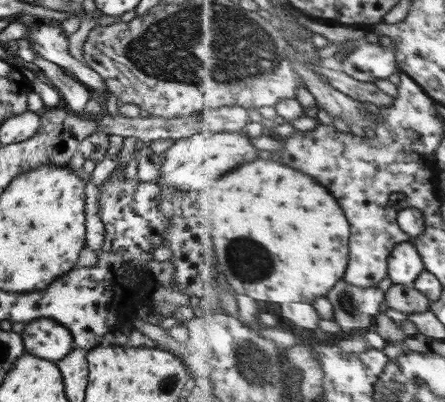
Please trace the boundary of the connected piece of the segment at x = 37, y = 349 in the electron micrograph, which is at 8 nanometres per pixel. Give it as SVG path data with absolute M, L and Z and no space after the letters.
M47 318L26 323L19 336L24 354L52 362L62 359L73 341L70 332L63 325Z

